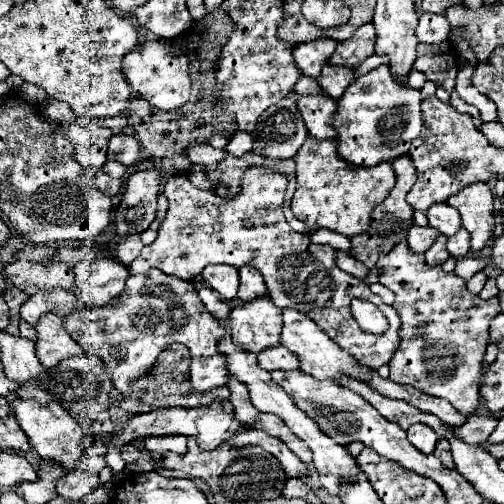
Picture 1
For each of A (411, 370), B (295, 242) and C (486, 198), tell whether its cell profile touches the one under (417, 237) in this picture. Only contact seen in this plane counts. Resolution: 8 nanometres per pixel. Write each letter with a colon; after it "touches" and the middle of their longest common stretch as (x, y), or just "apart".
A: touches (411, 250)
B: apart
C: apart

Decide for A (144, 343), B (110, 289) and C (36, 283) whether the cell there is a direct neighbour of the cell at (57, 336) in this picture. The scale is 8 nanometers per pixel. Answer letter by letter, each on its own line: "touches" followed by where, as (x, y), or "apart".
A: touches (71, 335)
B: apart
C: apart

